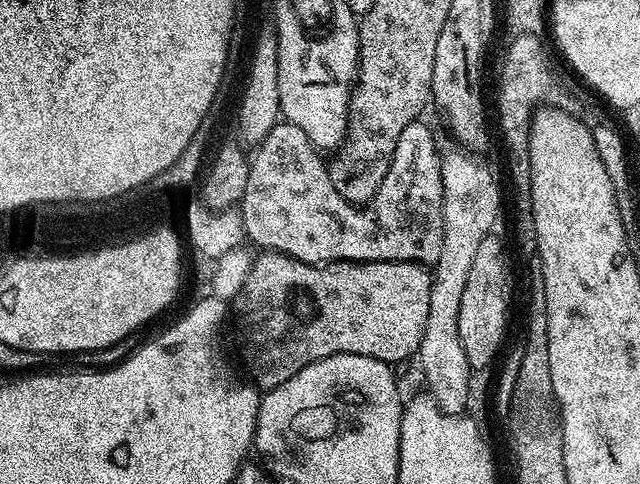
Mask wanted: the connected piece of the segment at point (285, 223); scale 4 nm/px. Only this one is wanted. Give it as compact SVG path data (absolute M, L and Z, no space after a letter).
M423 119L415 120L410 122L410 126L406 126L406 130L402 130L402 134L398 138L398 146L394 150L394 158L390 162L390 170L386 174L386 178L382 178L382 186L378 190L378 194L372 203L363 206L346 202L346 198L342 198L342 194L338 194L332 181L329 165L326 163L325 157L310 142L310 138L306 138L306 130L298 130L298 126L287 122L275 124L268 137L260 141L256 150L258 152L256 156L254 154L251 157L248 166L244 198L238 205L240 217L244 219L245 237L249 241L253 240L258 246L257 249L266 252L281 252L307 264L333 264L336 260L358 260L361 262L365 260L411 260L413 264L435 266L438 262L438 254L442 254L442 234L444 233L444 186L442 184L442 166L440 165L442 152L439 147L436 149L435 134L424 123Z

